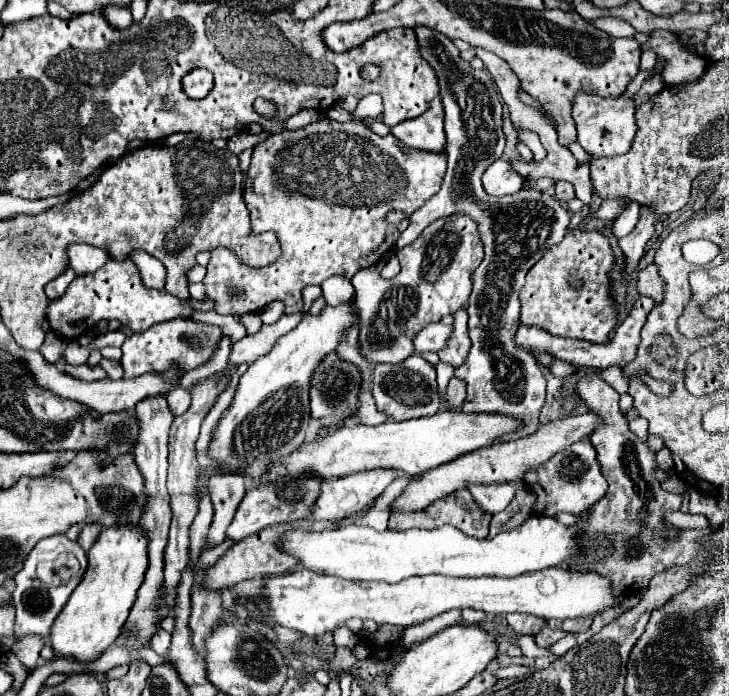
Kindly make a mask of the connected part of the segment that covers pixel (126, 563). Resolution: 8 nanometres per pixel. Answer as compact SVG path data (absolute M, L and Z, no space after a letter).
M113 525L103 527L93 547L87 551L89 567L83 575L75 595L67 601L67 607L55 619L51 631L51 645L55 657L73 657L77 661L93 661L105 649L109 649L119 637L129 609L137 599L137 591L143 583L149 557L147 537L141 525Z

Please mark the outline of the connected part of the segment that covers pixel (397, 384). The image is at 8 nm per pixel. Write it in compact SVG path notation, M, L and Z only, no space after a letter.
M415 353L403 363L377 363L373 369L373 397L377 401L377 409L391 415L395 421L435 415L439 411L435 367Z

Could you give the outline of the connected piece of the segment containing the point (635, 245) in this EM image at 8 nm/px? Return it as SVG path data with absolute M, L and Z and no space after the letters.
M641 207L639 221L637 221L635 229L629 235L625 235L625 237L619 239L619 247L623 249L623 253L627 257L627 269L625 269L625 273L631 273L631 271L637 269L639 259L643 257L645 245L649 243L649 239L655 233L655 221L657 219L659 217L655 215L655 211L651 207Z

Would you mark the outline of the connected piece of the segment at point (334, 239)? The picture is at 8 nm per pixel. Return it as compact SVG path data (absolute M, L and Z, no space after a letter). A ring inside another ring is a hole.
M321 119L321 121L315 121L311 125L307 125L305 129L297 129L297 131L283 131L279 135L273 135L269 137L269 141L265 143L259 143L253 151L253 159L251 159L251 165L249 165L249 171L247 171L247 181L245 181L245 203L247 203L247 209L251 213L251 225L253 225L253 231L273 231L281 243L281 257L267 265L265 269L249 269L249 267L243 267L239 263L239 259L235 259L235 254L227 248L217 248L210 252L209 265L207 265L207 275L203 279L203 285L205 285L205 297L201 301L213 301L213 311L221 313L221 315L241 315L241 313L247 313L249 309L251 311L261 311L263 307L267 307L269 303L273 301L281 301L285 305L285 313L295 313L295 311L301 311L303 307L303 299L301 299L301 291L305 285L309 283L323 283L327 277L331 275L347 275L349 279L359 271L359 269L365 269L365 267L371 267L373 263L377 263L393 245L395 245L395 239L399 239L401 231L407 227L409 219L403 219L399 225L389 225L383 217L389 213L389 211L403 211L407 215L411 215L413 211L417 211L419 207L425 205L427 199L431 199L431 195L435 195L443 183L443 175L445 175L445 151L443 155L439 153L429 153L429 151L415 151L415 149L409 149L405 147L403 143L399 143L399 139L395 139L393 135L387 135L387 137L379 137L375 135L365 123L355 123L355 121L349 121L349 123L337 123L337 121L331 121L331 119ZM229 285L235 285L241 289L239 297L233 297L233 301L229 301L229 295L225 293L225 289Z

